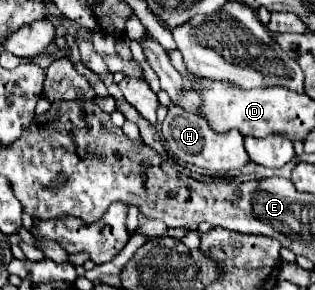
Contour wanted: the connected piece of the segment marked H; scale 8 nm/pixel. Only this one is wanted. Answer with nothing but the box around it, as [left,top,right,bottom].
[162,105,250,173]

